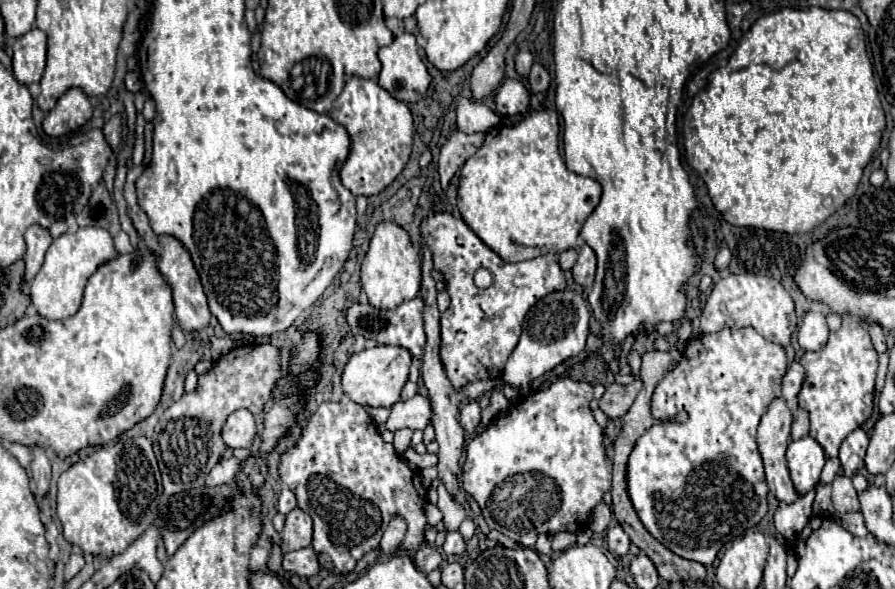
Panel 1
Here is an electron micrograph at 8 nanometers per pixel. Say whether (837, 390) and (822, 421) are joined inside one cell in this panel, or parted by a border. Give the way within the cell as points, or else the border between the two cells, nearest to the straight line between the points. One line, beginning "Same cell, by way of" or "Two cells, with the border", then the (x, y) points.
Same cell, by way of (822, 404)

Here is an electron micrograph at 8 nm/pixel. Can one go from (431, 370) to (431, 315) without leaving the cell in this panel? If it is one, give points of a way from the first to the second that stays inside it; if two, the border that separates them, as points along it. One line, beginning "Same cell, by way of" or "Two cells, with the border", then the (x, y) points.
Same cell, by way of (434, 343)

